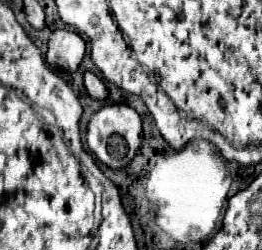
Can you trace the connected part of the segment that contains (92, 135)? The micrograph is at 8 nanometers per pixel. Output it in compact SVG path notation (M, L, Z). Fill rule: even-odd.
M113 104L103 106L99 112L93 114L89 128L87 128L87 146L97 160L107 164L109 168L125 168L137 156L143 144L143 126L141 116L127 104ZM113 142L113 144L111 144Z

